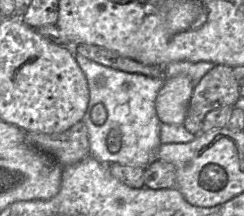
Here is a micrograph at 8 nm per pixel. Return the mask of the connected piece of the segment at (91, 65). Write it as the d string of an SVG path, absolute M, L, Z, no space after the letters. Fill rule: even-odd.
M72 51L78 66L83 71L90 90L90 101L87 111L82 119L89 133L90 155L101 163L119 163L121 165L147 167L157 159L157 153L162 145L161 142L161 121L157 115L156 98L159 90L166 80L183 75L187 76L195 85L216 65L211 62L174 62L163 67L161 77L147 77L137 73L128 73L103 66L93 62L82 55ZM104 77L105 83L100 84L98 78ZM96 104L103 104L107 119L102 125L92 121L92 109Z

